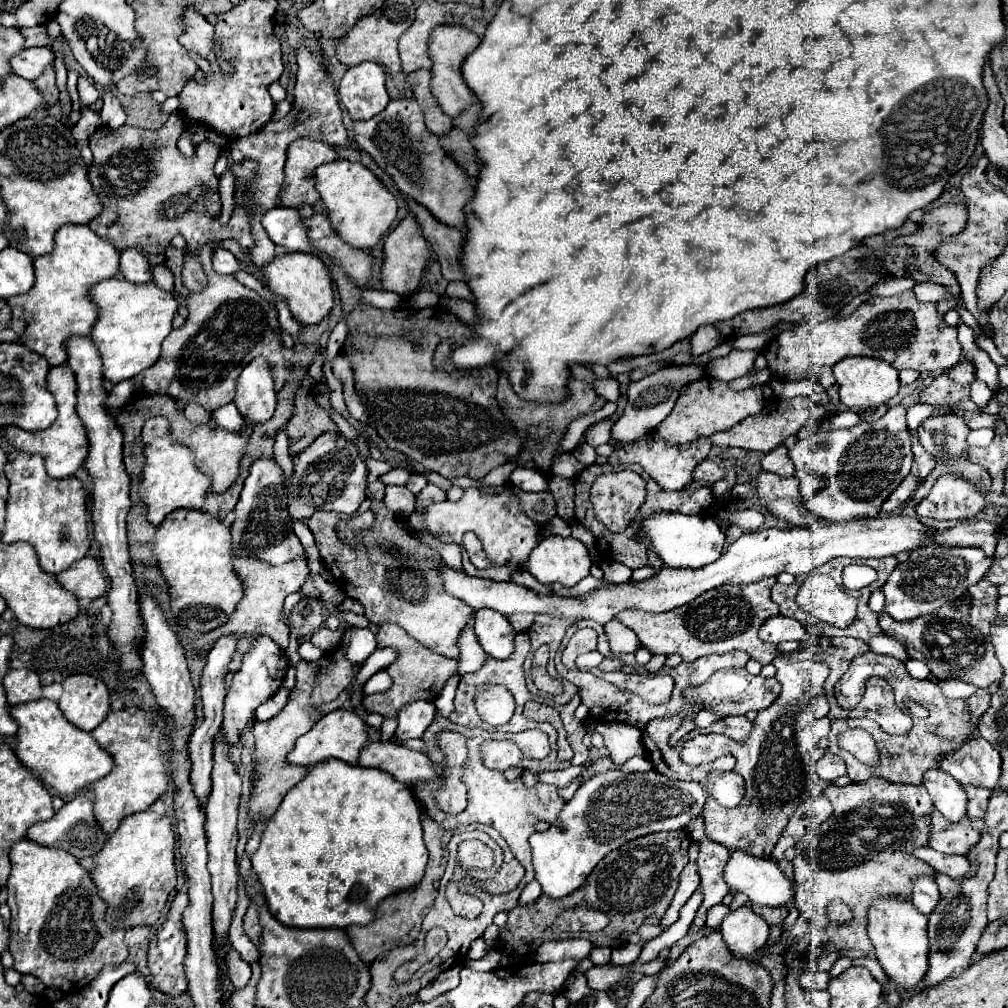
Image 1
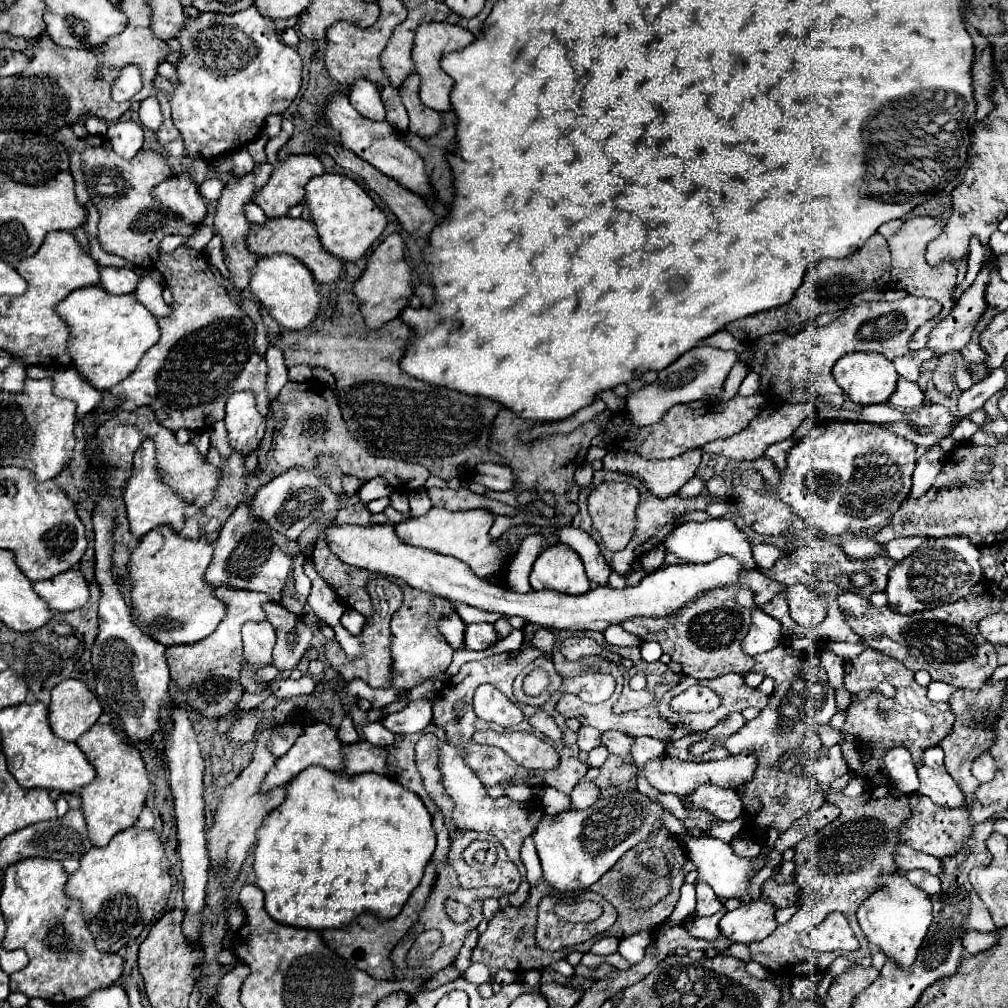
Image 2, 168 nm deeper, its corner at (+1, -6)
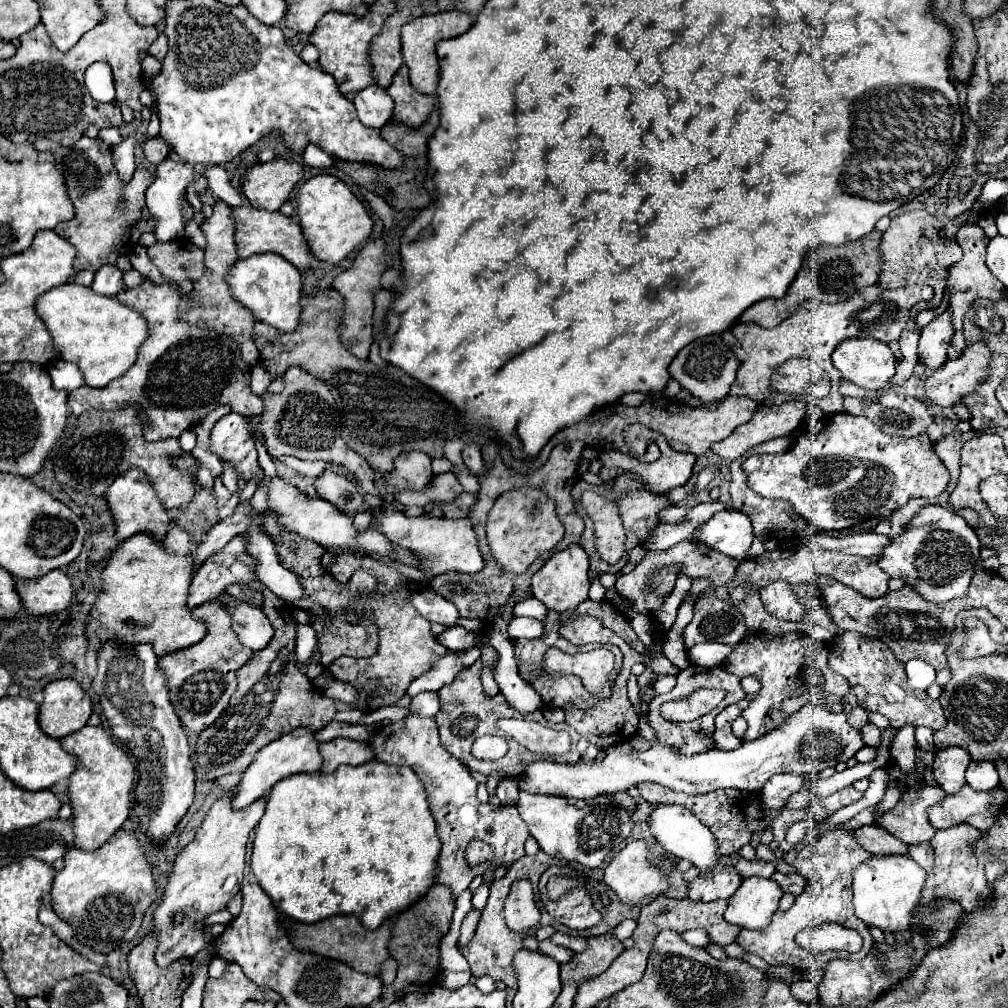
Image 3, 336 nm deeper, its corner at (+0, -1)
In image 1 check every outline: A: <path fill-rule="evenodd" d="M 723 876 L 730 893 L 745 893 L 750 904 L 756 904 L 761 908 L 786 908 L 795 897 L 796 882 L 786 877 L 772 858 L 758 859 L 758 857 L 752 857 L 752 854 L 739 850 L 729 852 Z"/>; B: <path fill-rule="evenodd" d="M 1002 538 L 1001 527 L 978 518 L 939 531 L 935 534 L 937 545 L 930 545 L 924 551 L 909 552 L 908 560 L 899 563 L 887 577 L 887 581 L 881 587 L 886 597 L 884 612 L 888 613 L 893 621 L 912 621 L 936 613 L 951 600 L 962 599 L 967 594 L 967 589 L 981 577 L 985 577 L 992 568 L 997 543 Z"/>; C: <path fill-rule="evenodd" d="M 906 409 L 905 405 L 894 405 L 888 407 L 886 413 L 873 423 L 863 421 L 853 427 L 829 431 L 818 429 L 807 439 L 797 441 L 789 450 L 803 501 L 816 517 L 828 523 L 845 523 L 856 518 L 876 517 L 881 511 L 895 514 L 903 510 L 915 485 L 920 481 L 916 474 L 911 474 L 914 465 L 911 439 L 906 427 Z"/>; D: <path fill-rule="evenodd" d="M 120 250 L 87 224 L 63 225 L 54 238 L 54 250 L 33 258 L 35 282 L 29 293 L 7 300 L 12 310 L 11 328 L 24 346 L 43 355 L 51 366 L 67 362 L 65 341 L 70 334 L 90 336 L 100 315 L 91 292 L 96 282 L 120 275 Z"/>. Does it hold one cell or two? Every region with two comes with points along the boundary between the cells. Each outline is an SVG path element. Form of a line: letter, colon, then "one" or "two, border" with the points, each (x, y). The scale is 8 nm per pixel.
A: one
B: two, border (938, 544), (975, 546), (994, 556)
C: two, border (910, 474), (881, 503), (881, 510)
D: one

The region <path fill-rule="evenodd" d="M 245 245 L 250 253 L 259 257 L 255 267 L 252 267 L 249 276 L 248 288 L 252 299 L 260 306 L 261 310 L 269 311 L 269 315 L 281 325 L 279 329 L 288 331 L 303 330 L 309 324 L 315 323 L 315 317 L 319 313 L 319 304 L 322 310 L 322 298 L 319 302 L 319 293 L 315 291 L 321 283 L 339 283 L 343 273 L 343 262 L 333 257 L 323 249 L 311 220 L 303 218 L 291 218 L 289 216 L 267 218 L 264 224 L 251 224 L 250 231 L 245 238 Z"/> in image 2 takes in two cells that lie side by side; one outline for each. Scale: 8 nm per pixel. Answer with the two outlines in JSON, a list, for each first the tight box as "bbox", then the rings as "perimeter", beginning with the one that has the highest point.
[{"bbox":[245,216,343,286],"perimeter":[[[283,216],[267,218],[264,224],[251,224],[250,231],[245,238],[245,245],[247,250],[257,257],[266,257],[271,254],[286,254],[295,257],[303,266],[309,268],[317,286],[321,286],[321,283],[333,283],[333,281],[339,283],[343,273],[343,262],[323,249],[315,224],[311,220]]]},{"bbox":[248,254,322,329],"perimeter":[[[271,254],[259,257],[255,267],[251,269],[248,288],[252,299],[261,310],[267,309],[269,315],[281,325],[279,329],[306,329],[309,324],[315,323],[316,320],[313,319],[319,313],[319,304],[322,310],[322,298],[319,302],[319,293],[315,291],[318,286],[312,278],[311,271],[291,255]]]}]

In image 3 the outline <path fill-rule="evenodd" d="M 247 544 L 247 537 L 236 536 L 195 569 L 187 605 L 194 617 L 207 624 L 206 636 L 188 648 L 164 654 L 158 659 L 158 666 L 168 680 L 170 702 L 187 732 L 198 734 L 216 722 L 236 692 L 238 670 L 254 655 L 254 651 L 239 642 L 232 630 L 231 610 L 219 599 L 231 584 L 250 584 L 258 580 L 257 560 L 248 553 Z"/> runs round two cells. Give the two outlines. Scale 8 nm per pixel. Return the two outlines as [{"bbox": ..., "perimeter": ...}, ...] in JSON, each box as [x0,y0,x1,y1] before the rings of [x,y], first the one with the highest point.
[{"bbox":[187,536,258,609],"perimeter":[[[236,536],[231,542],[228,542],[227,546],[213,552],[202,565],[195,569],[187,600],[189,608],[194,609],[200,604],[219,598],[220,594],[223,594],[227,586],[231,584],[250,584],[252,581],[258,580],[256,574],[257,560],[248,553],[247,544],[247,537]]]},{"bbox":[158,599,254,733],"perimeter":[[[221,599],[191,609],[194,617],[207,624],[206,636],[200,642],[159,656],[158,666],[168,680],[170,702],[187,732],[200,733],[212,726],[228,708],[237,689],[237,673],[246,665],[254,651],[241,645],[232,630],[232,613]]]}]

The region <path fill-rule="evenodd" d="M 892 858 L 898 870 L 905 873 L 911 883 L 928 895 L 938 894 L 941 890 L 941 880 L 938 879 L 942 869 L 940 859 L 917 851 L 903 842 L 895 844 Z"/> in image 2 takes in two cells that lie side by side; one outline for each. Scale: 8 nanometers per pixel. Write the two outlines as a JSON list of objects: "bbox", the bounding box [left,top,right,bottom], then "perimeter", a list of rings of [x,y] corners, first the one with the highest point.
[{"bbox":[892,842,942,876],"perimeter":[[[903,842],[895,844],[892,858],[898,870],[902,871],[902,873],[912,871],[912,869],[920,869],[932,873],[932,875],[939,876],[942,869],[940,859],[917,851]]]},{"bbox":[905,869,942,896],"perimeter":[[[912,869],[912,871],[906,871],[905,874],[911,883],[923,889],[930,896],[938,894],[938,891],[942,888],[941,880],[938,879],[938,876],[932,875],[927,871]]]}]

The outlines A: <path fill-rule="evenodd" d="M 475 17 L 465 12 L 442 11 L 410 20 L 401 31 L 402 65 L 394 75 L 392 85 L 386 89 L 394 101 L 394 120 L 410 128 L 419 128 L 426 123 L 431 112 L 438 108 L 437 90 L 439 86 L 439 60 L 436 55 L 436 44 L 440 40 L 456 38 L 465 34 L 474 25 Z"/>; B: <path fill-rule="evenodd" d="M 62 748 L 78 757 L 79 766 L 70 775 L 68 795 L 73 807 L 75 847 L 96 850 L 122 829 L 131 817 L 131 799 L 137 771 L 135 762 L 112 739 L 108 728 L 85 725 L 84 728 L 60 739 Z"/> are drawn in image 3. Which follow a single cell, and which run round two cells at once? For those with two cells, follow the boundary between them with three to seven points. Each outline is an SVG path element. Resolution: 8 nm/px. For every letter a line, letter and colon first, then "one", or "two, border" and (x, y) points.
A: two, border (405, 64), (408, 69), (408, 78), (411, 85), (420, 93), (436, 97)
B: one

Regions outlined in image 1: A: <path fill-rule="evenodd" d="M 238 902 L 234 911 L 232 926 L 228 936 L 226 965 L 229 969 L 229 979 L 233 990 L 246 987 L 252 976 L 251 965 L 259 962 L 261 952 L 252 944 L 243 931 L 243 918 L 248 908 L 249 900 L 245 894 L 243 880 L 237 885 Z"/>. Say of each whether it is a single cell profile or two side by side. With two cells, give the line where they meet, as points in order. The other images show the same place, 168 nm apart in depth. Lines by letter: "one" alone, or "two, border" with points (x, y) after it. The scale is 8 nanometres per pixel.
A: two, border (228, 940), (239, 956), (250, 965)

